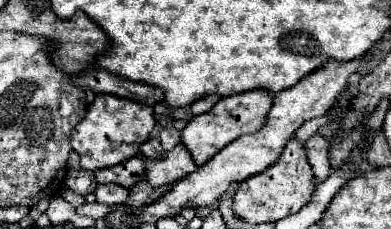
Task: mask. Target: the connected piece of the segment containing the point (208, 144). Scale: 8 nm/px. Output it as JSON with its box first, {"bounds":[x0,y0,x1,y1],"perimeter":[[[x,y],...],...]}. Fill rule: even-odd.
{"bounds":[181,90,273,166],"perimeter":[[[257,90],[225,96],[209,112],[199,114],[187,122],[187,126],[181,130],[181,142],[189,148],[195,164],[203,166],[211,156],[215,156],[221,148],[225,148],[227,144],[231,144],[239,136],[257,132],[265,122],[265,116],[271,108],[271,102],[273,102],[273,98],[269,92],[257,92]]]}

